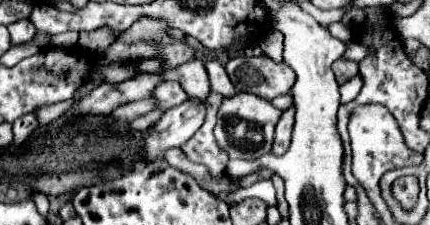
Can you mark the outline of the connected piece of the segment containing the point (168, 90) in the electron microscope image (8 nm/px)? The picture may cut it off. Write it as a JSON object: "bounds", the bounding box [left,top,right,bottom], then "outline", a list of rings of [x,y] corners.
{"bounds":[153,82,187,108],"outline":[[[163,82],[155,88],[153,96],[159,100],[157,108],[173,108],[177,104],[181,104],[183,100],[187,100],[187,94],[183,92],[183,88],[177,82]]]}

